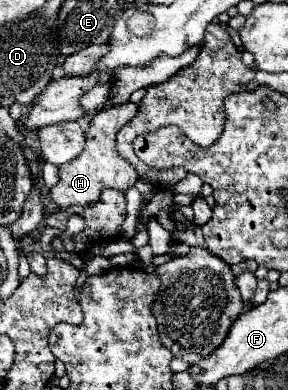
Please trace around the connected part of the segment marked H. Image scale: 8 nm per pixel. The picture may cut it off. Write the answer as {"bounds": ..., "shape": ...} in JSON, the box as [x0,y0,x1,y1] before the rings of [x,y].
{"bounds":[49,103,137,209],"shape":[[[125,103],[125,105],[117,105],[117,107],[107,107],[103,111],[97,111],[93,117],[91,117],[91,123],[85,131],[85,149],[77,155],[77,159],[61,165],[61,173],[59,173],[59,183],[49,191],[49,197],[51,201],[61,207],[61,209],[67,209],[71,205],[91,205],[99,199],[101,191],[107,189],[107,187],[113,187],[113,189],[119,189],[119,191],[125,191],[129,187],[133,187],[137,183],[137,173],[133,169],[133,165],[129,161],[125,161],[119,151],[117,151],[117,141],[115,141],[115,135],[117,131],[129,121],[133,119],[137,113],[137,105],[135,103]]]}

